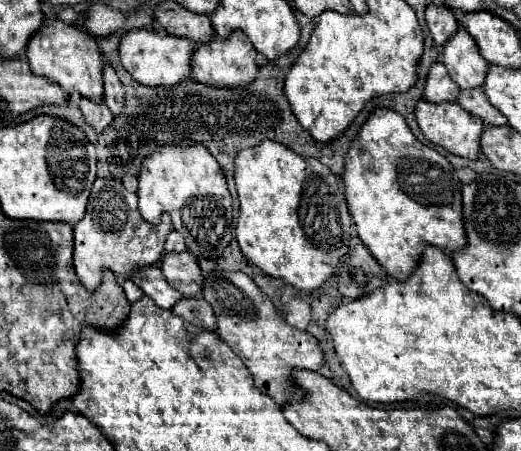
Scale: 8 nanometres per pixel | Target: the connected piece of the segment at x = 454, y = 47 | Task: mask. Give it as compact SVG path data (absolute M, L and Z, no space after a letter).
M456 31L440 55L440 61L448 67L452 81L460 89L482 87L488 71L488 61L480 55L476 41L466 31Z

